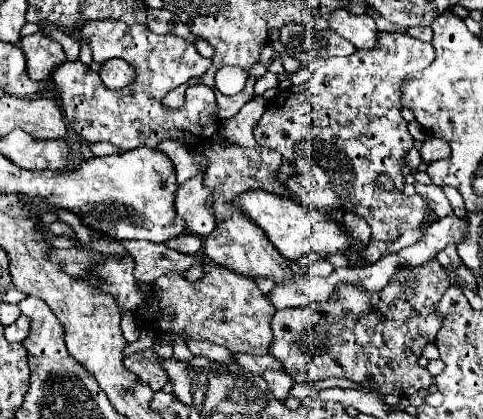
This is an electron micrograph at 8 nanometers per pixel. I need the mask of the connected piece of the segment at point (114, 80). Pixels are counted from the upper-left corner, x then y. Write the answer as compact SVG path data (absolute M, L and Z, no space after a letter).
M107 59L101 69L101 81L109 89L123 89L135 81L135 69L123 59Z

